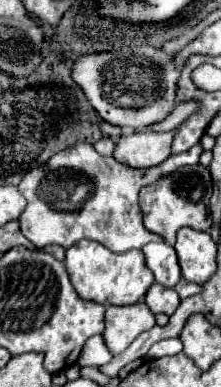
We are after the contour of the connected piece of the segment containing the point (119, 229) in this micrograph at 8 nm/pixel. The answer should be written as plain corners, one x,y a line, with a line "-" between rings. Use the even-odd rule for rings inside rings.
79,141
77,145
53,155
45,165
29,171
19,183
19,191
27,199
27,207
19,217
21,233
37,249
53,243
69,249
81,239
93,239
115,253
125,253
129,249
141,249
151,241
163,241
143,225
139,191
179,167
197,165
199,155
201,145
195,145
185,153
171,155
157,167
133,169
113,157
99,155
93,145

